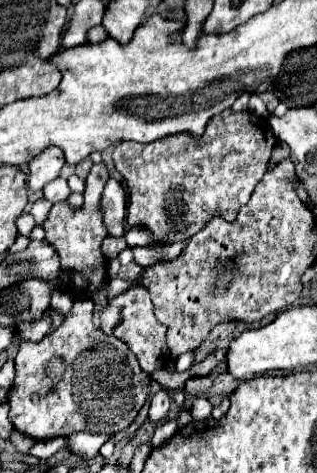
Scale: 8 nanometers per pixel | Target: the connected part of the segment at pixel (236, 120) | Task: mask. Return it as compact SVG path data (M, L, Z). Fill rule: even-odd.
M225 109L223 113L215 115L211 125L207 125L207 133L199 141L179 133L179 137L163 137L147 145L135 141L119 143L113 149L113 161L129 187L127 223L131 227L139 225L153 231L161 243L187 241L213 217L219 217L223 211L239 211L251 199L253 189L267 171L273 145L275 137L267 125L267 119L257 117L251 111L233 109Z

